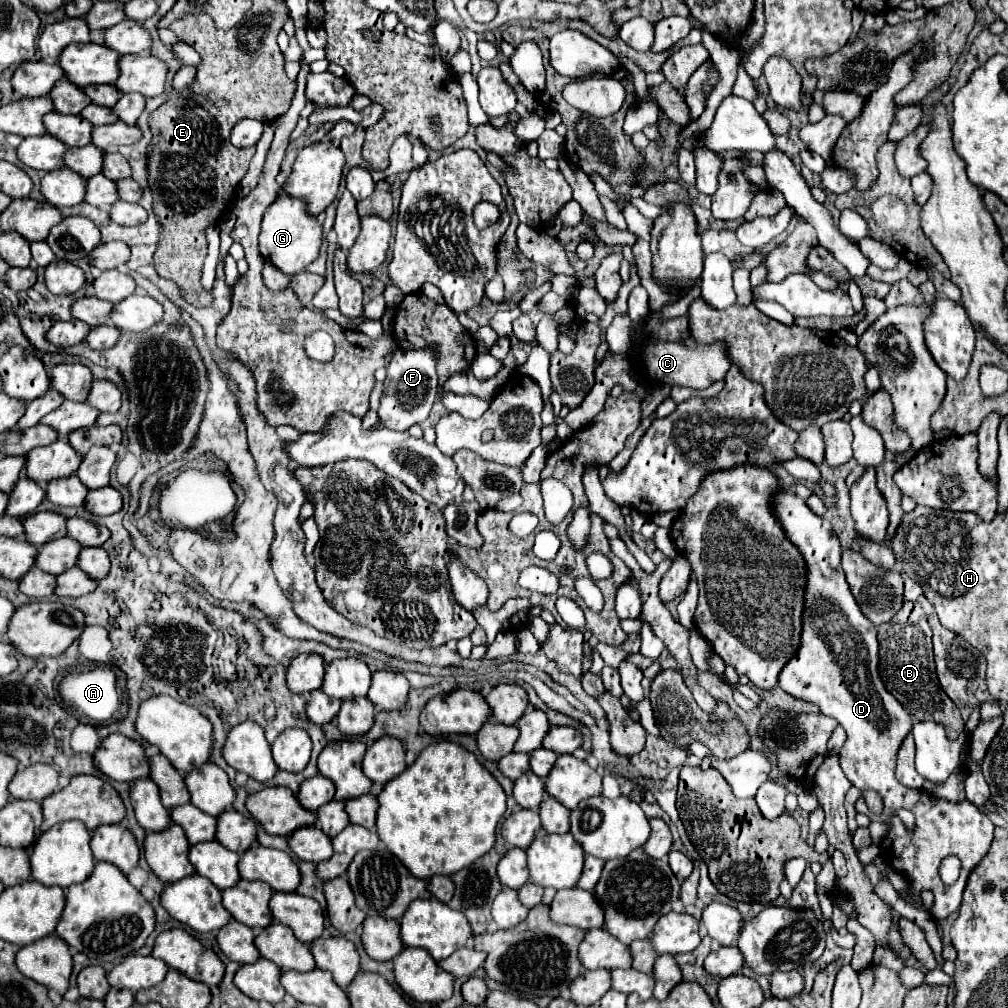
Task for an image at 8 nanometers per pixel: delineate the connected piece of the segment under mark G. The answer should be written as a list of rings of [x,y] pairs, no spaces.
[[[286,192],[278,196],[278,200],[266,210],[262,220],[262,232],[260,232],[260,254],[266,262],[282,270],[286,276],[294,276],[306,266],[310,266],[320,252],[322,246],[322,222],[320,218],[308,216],[304,212],[302,200],[290,200]]]

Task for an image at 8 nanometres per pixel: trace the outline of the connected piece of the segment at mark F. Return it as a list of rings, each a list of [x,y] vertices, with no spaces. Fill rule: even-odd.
[[[438,346],[394,352],[394,356],[386,368],[384,392],[380,396],[380,408],[378,408],[378,416],[380,416],[380,422],[384,428],[402,432],[428,418],[430,408],[438,398],[436,364],[438,364]]]

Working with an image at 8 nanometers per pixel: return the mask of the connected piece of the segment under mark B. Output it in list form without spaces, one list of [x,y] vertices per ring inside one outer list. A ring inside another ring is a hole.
[[[902,600],[902,608],[892,616],[890,622],[878,626],[878,670],[886,690],[918,720],[932,720],[946,728],[948,740],[956,740],[964,732],[964,720],[958,706],[944,694],[934,670],[932,656],[932,632],[926,620],[926,614],[918,602]]]

